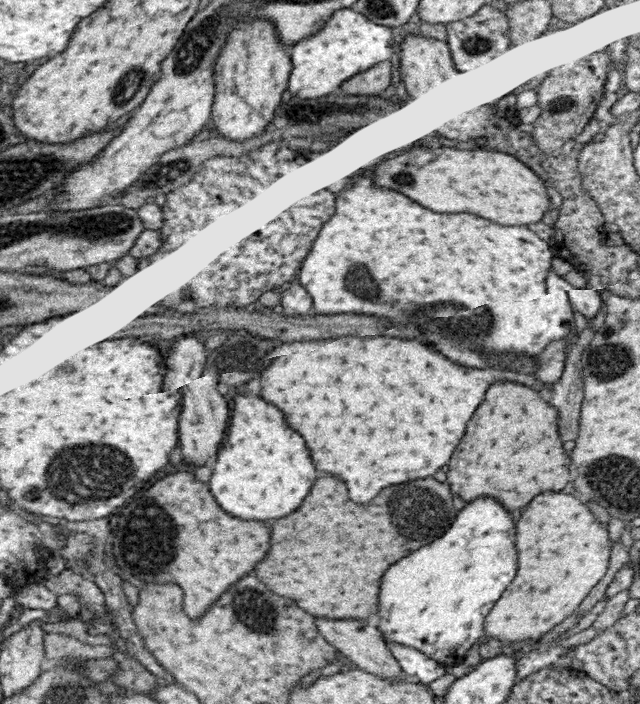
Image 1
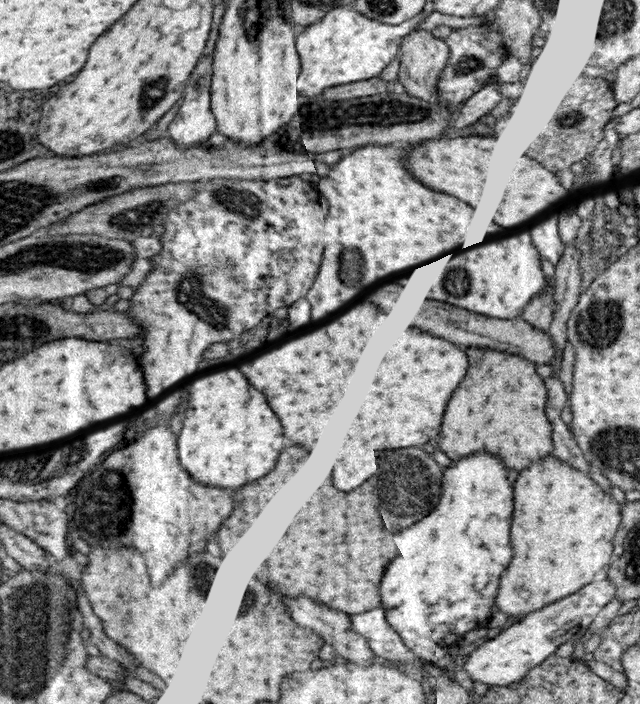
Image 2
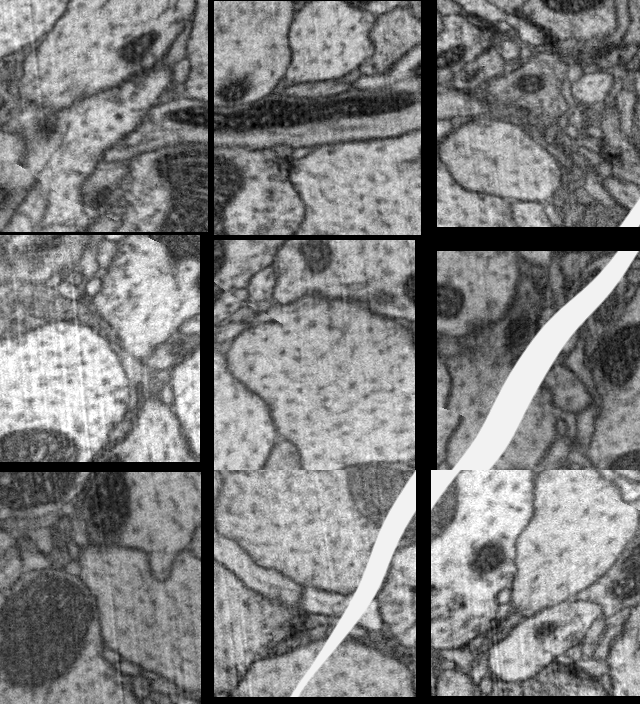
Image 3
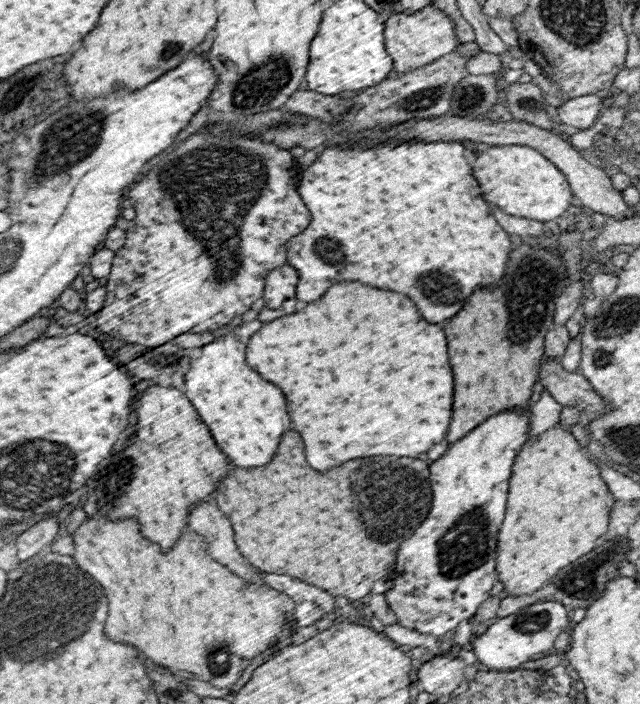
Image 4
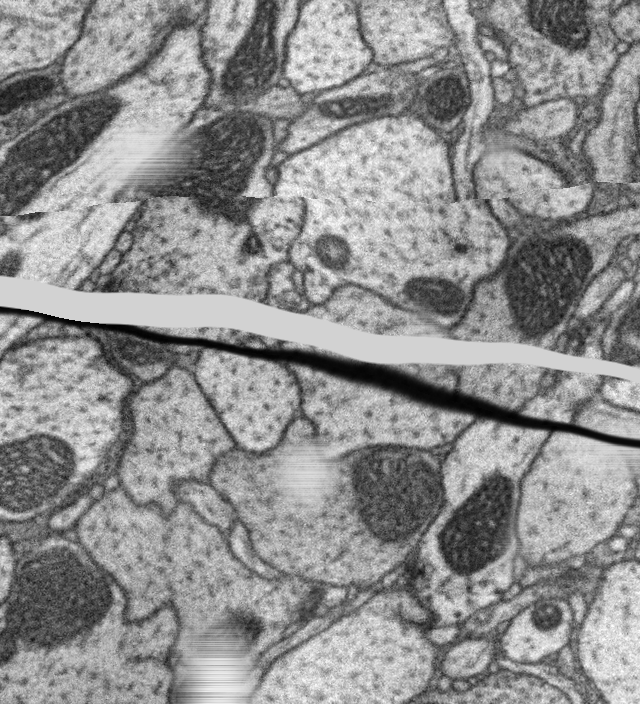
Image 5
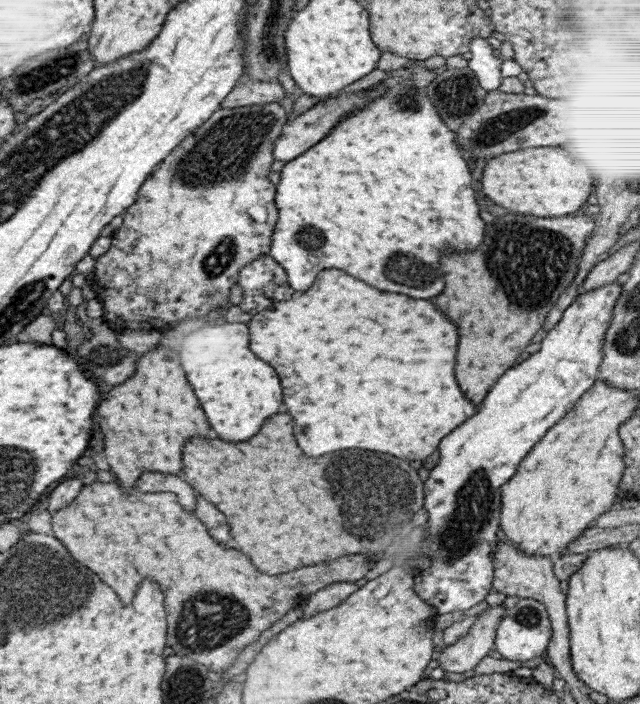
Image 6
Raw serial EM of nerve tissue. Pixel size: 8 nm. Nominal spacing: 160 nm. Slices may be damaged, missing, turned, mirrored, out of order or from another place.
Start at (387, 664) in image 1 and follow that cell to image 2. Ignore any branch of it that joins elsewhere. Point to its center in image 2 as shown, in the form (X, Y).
(336, 629)

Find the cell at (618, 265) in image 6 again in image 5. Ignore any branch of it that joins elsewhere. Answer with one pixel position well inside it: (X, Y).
(596, 291)

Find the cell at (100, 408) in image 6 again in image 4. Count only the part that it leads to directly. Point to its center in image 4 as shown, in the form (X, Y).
(172, 463)

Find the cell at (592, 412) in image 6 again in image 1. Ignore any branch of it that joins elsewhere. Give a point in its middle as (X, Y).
(563, 552)

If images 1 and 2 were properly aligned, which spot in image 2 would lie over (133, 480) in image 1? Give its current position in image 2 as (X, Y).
(100, 460)

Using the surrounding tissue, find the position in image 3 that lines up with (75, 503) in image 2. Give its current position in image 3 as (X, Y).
(85, 519)

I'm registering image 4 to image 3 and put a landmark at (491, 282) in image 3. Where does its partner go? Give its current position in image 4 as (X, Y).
(497, 276)

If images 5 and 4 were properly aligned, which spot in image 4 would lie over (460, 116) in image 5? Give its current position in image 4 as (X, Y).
(474, 116)

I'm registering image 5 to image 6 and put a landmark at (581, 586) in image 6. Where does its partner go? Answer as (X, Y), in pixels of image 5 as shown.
(596, 581)

